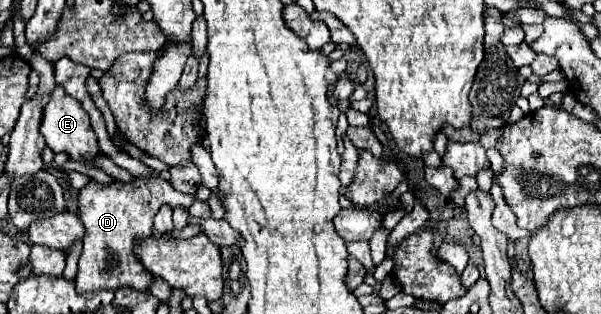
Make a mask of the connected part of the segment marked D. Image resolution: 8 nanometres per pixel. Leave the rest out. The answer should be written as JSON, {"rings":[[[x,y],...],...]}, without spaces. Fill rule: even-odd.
{"rings":[[[139,176],[131,182],[113,180],[113,184],[99,184],[89,180],[85,188],[79,190],[79,218],[85,226],[83,252],[79,258],[77,270],[77,290],[79,294],[99,292],[99,290],[117,290],[123,284],[129,284],[135,290],[149,290],[153,276],[139,262],[133,246],[137,238],[147,238],[153,234],[153,216],[161,204],[185,206],[189,208],[195,198],[179,194],[171,182],[155,176]]]}

